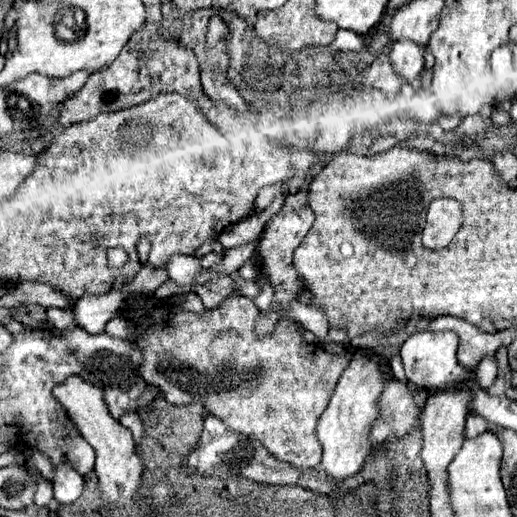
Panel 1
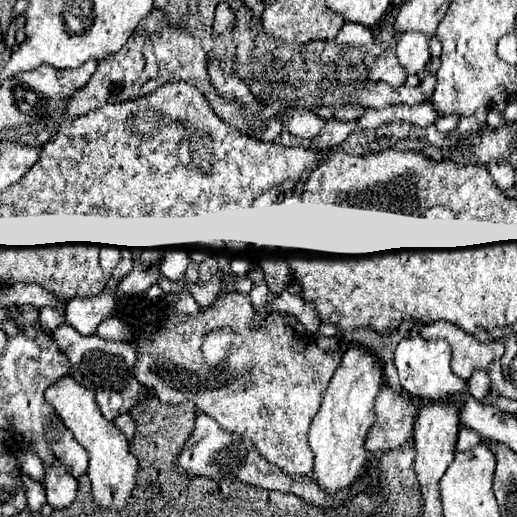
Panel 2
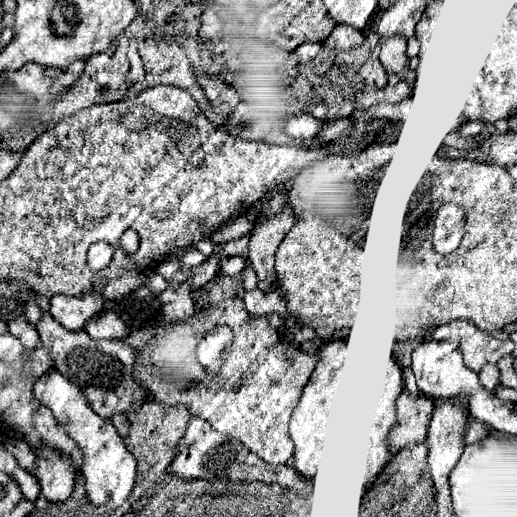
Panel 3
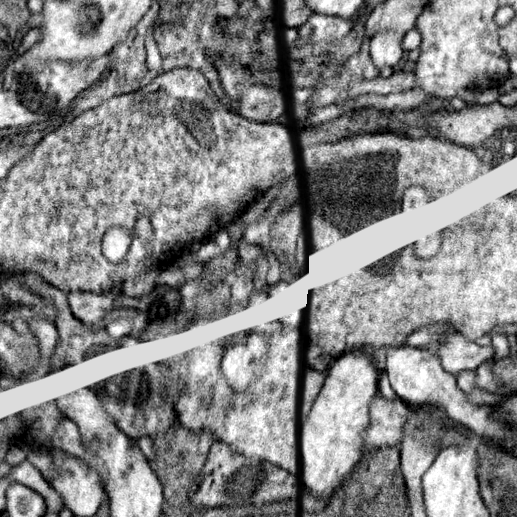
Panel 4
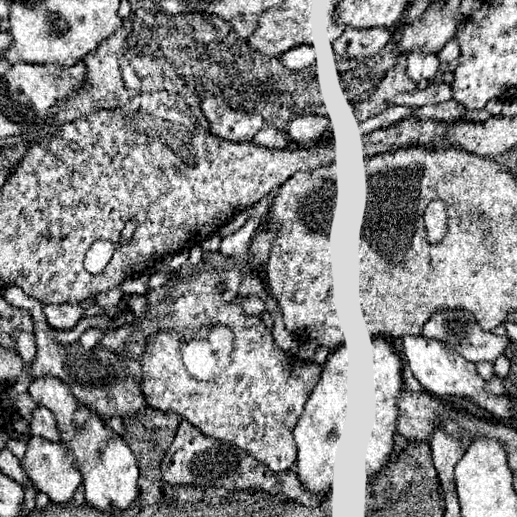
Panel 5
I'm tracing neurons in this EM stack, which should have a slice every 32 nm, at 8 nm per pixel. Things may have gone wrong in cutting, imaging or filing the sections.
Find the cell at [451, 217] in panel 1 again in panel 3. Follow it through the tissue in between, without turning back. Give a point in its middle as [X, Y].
[450, 221]

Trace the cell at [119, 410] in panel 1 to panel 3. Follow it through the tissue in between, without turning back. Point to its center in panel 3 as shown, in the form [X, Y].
[102, 370]

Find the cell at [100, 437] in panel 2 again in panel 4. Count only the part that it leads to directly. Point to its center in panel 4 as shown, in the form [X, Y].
[136, 493]

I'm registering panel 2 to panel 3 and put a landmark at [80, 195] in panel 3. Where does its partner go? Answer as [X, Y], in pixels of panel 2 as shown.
[93, 197]

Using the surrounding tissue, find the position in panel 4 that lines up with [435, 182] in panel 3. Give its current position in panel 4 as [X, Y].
[398, 163]

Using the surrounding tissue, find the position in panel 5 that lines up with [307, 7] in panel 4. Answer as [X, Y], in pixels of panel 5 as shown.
[343, 21]

